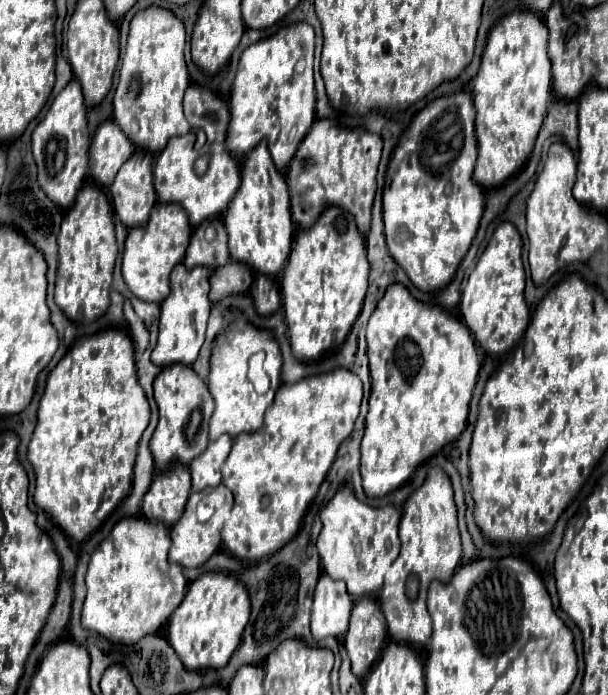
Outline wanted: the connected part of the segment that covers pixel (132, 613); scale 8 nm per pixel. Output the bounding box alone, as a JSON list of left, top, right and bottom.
[81,517,187,645]

